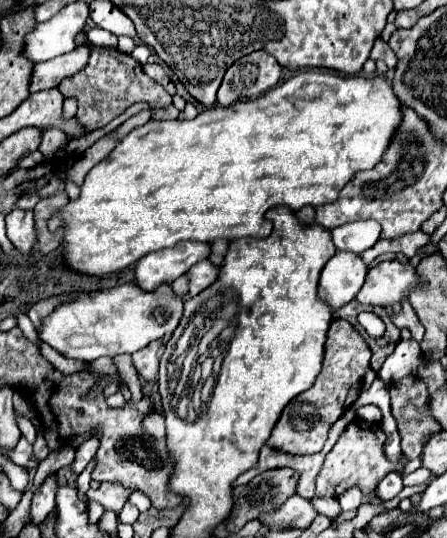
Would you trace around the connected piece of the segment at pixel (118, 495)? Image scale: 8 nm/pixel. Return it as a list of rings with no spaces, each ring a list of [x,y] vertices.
[[[101,483],[99,489],[89,489],[89,499],[97,501],[99,505],[103,505],[107,511],[113,513],[121,513],[125,499],[131,495],[131,491],[127,491],[125,487],[119,487],[117,483]]]

